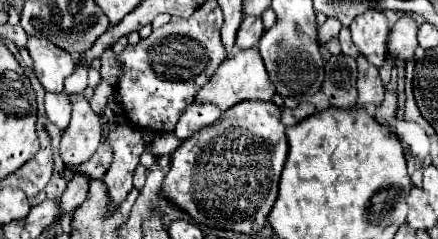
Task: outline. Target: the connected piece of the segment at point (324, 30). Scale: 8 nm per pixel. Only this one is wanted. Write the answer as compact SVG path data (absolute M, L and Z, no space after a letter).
M327 17L327 21L319 27L319 43L327 43L331 37L337 37L341 23L337 17Z

